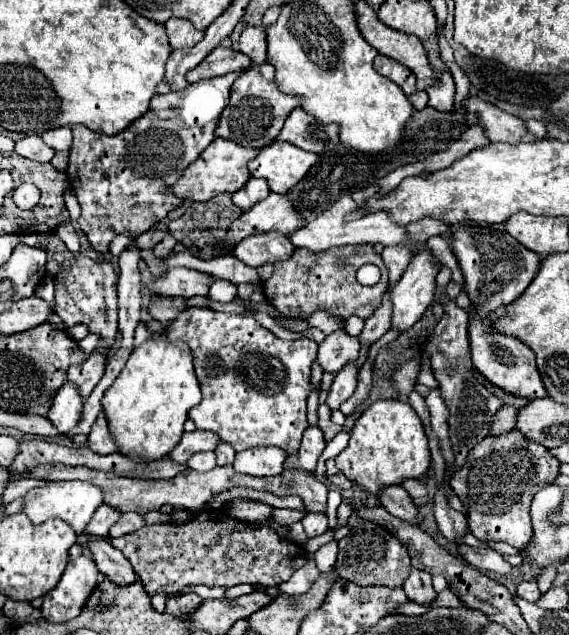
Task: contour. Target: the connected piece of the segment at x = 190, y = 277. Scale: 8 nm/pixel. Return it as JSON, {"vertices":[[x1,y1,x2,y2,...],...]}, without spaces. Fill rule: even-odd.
{"vertices":[[169,268,167,276,159,280,151,280,149,288,157,296,207,296,209,286,215,282,213,276,189,270,189,268]]}

